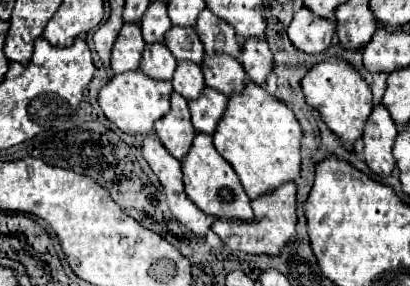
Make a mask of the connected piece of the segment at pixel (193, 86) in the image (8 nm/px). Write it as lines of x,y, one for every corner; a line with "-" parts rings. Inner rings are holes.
179,60
171,84
173,84
173,90
179,92
183,98
187,98
187,100
197,98
205,84
201,66
197,66
195,62
189,62
189,60

